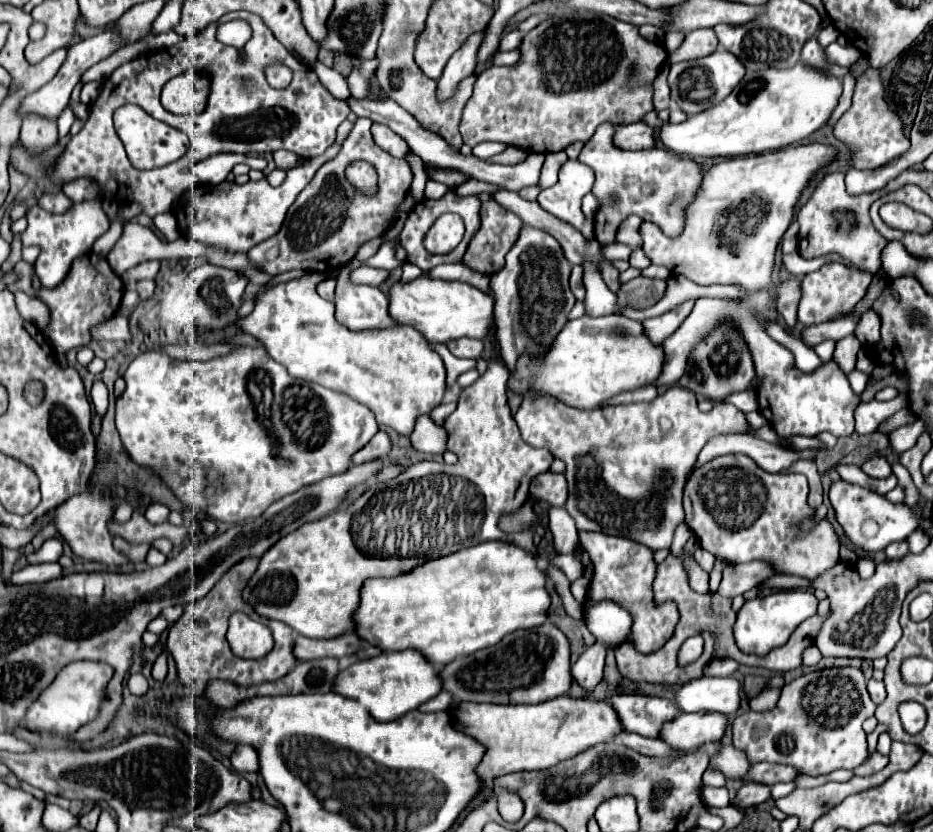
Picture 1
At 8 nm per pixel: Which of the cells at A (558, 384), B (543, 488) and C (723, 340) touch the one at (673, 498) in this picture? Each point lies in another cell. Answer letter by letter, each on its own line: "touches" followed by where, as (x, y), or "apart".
A: touches (562, 401)
B: touches (567, 489)
C: touches (689, 390)

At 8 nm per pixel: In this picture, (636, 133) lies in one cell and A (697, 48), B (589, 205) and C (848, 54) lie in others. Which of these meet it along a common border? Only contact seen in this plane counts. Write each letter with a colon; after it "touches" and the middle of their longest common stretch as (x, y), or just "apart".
A: apart
B: apart
C: apart

